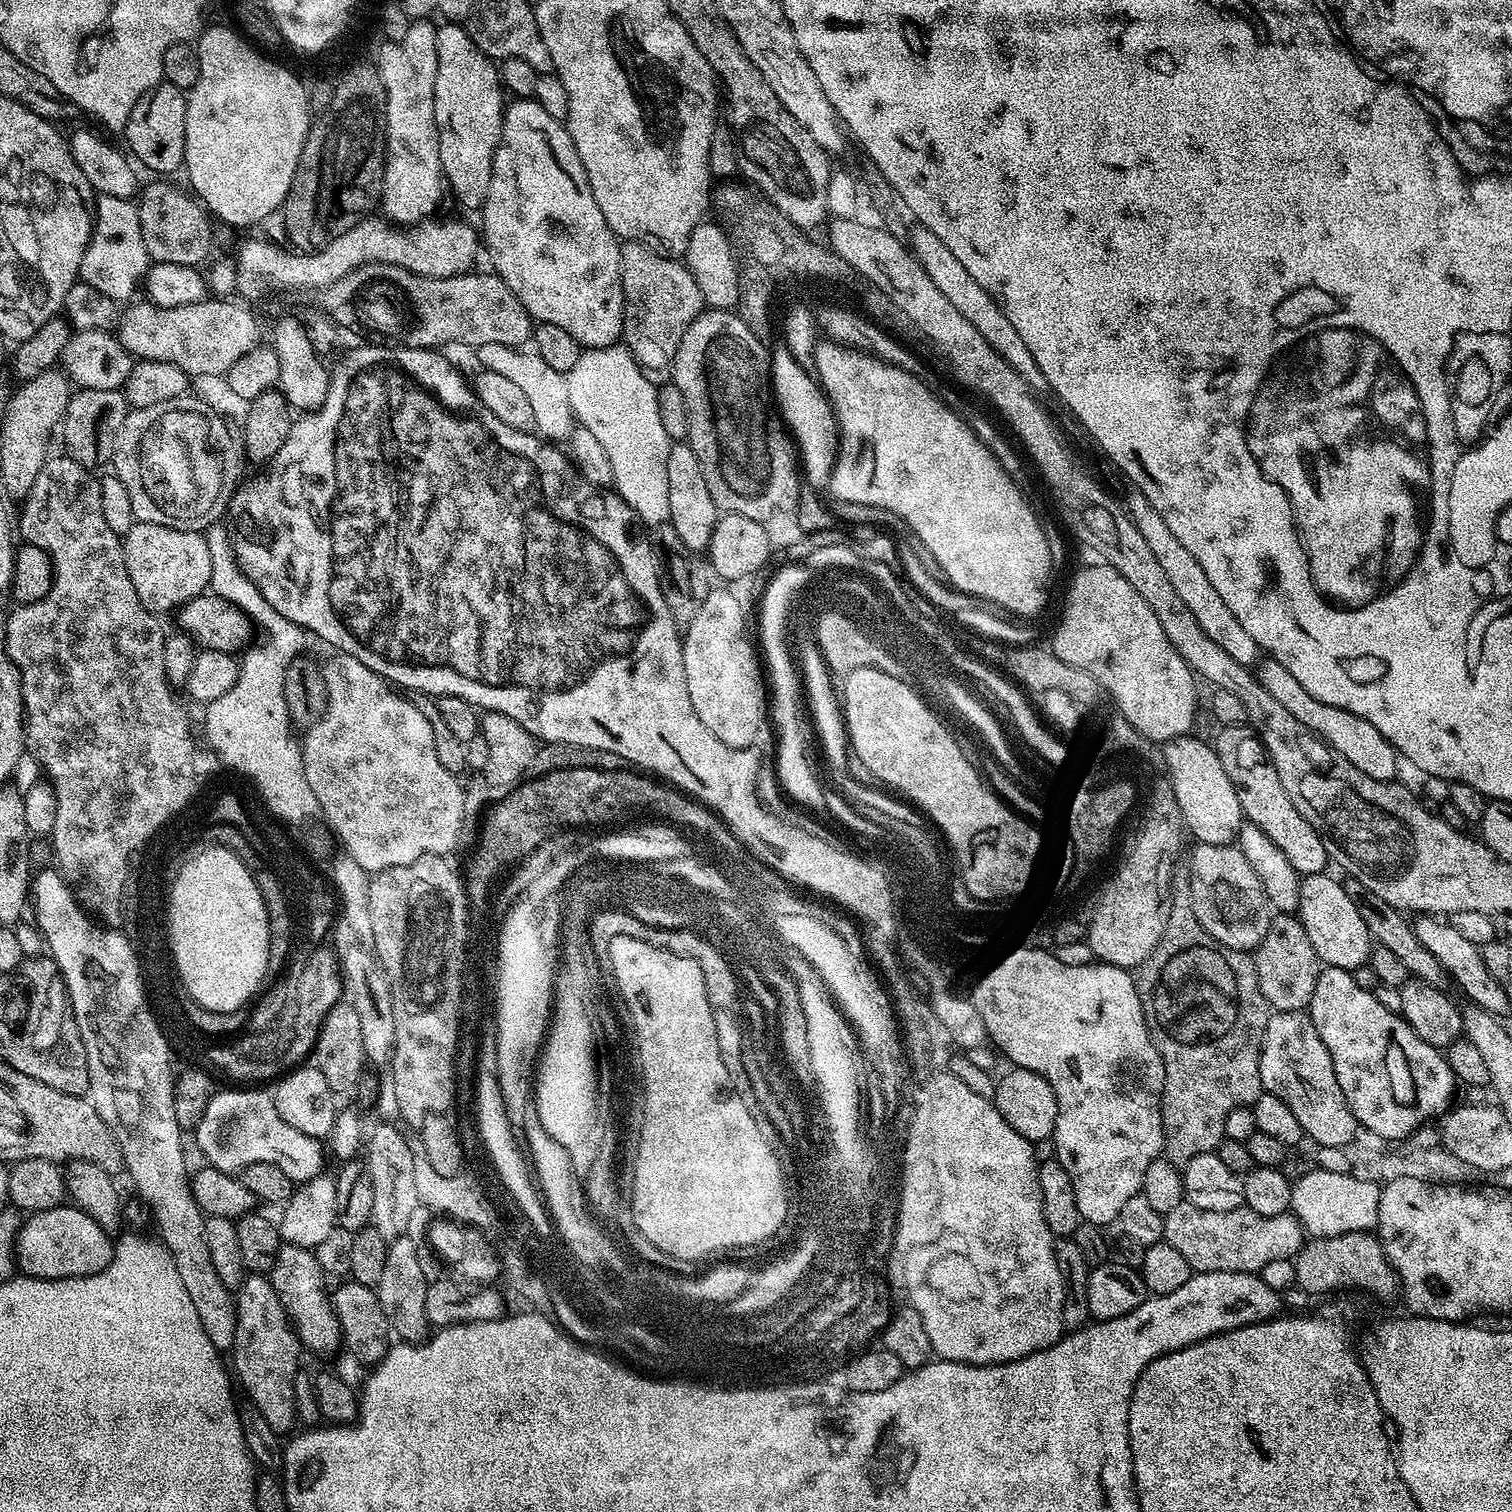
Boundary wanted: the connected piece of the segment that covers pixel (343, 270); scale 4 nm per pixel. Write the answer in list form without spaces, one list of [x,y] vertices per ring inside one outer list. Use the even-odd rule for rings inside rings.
[[[372,214],[359,220],[346,230],[346,234],[334,238],[334,242],[318,252],[286,252],[268,240],[244,240],[236,252],[236,264],[232,260],[211,261],[212,269],[207,269],[206,283],[216,294],[232,294],[228,292],[237,288],[244,296],[264,296],[271,288],[280,292],[292,292],[295,288],[329,288],[338,278],[367,264],[393,264],[440,279],[471,273],[477,267],[476,259],[479,256],[481,259],[482,236],[475,223],[432,218],[426,226],[393,226],[387,219],[377,216]]]

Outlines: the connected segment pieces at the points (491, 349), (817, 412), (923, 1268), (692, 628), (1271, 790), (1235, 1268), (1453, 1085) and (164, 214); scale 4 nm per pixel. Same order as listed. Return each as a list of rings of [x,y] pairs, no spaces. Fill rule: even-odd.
[[[487,343],[475,348],[474,355],[481,369],[503,374],[526,390],[534,406],[536,432],[541,437],[552,442],[556,442],[559,436],[567,437],[570,432],[568,408],[576,412],[575,423],[590,430],[590,434],[602,442],[606,458],[610,458],[616,495],[628,503],[641,524],[669,523],[670,489],[666,483],[666,458],[673,441],[668,439],[658,414],[657,385],[646,379],[627,348],[613,346],[581,351],[574,370],[563,374],[550,370],[535,351],[517,350],[510,345]]]
[[[783,344],[773,347],[770,354],[770,386],[781,419],[791,432],[799,452],[804,482],[817,492],[827,489],[831,485],[832,465],[839,445],[839,429],[831,404],[819,383]]]
[[[951,1074],[945,1079],[938,1079],[924,1094],[924,1110],[918,1120],[922,1127],[916,1132],[916,1140],[912,1140],[912,1148],[908,1148],[908,1183],[898,1192],[898,1215],[896,1217],[896,1234],[894,1237],[894,1262],[900,1267],[900,1276],[904,1279],[904,1288],[908,1291],[907,1303],[922,1318],[922,1326],[926,1326],[926,1335],[930,1337],[930,1346],[939,1359],[958,1362],[959,1364],[1005,1364],[1026,1358],[1043,1348],[1054,1346],[1065,1335],[1062,1322],[1062,1306],[1064,1305],[1064,1279],[1062,1270],[1058,1270],[1056,1261],[1056,1245],[1050,1226],[1046,1226],[1046,1218],[1042,1214],[1042,1194],[1038,1182],[1038,1159],[1033,1141],[1026,1139],[1018,1130],[1009,1126],[999,1113],[992,1100],[982,1098],[982,1094],[974,1094],[966,1082],[958,1082]]]
[[[713,587],[702,602],[698,614],[694,614],[694,618],[686,626],[682,643],[686,690],[690,694],[694,714],[698,714],[698,718],[702,718],[702,726],[706,726],[706,730],[710,730],[714,738],[726,742],[726,746],[752,748],[755,745],[756,735],[760,732],[760,723],[764,720],[766,684],[763,679],[760,681],[762,664],[760,660],[756,661],[757,649],[752,649],[752,644],[748,641],[748,628],[744,625],[744,608],[740,605],[739,598],[724,588]]]
[[[1248,726],[1220,728],[1217,733],[1214,747],[1222,762],[1222,770],[1226,770],[1238,794],[1245,821],[1258,826],[1258,830],[1262,830],[1262,834],[1266,834],[1266,838],[1270,838],[1270,842],[1274,842],[1274,846],[1286,854],[1287,861],[1301,877],[1321,875],[1327,869],[1324,867],[1328,864],[1330,849],[1314,826],[1310,826],[1310,822],[1298,814],[1298,806],[1290,802],[1290,794],[1286,794],[1286,786],[1282,786],[1278,770],[1274,770],[1271,760],[1258,749],[1261,745],[1259,736]]]
[[[1187,1202],[1163,1213],[1163,1243],[1174,1246],[1197,1272],[1250,1272],[1259,1274],[1269,1262],[1292,1260],[1306,1243],[1304,1227],[1291,1211],[1263,1216],[1247,1206],[1234,1210],[1198,1210]]]
[[[1321,967],[1306,1011],[1318,1030],[1318,1038],[1322,1038],[1322,1042],[1330,1050],[1338,1086],[1354,1114],[1357,1125],[1363,1131],[1365,1128],[1366,1131],[1373,1132],[1380,1139],[1377,1141],[1407,1141],[1412,1133],[1435,1121],[1432,1120],[1435,1116],[1443,1117],[1449,1111],[1453,1103],[1452,1095],[1456,1088],[1458,1089],[1458,1081],[1450,1070],[1447,1055],[1441,1049],[1430,1046],[1430,1042],[1422,1042],[1422,1038],[1414,1034],[1403,1016],[1382,1006],[1374,992],[1362,990],[1362,986],[1354,982],[1349,969]]]
[[[167,179],[153,180],[156,180],[153,184],[148,184],[145,188],[143,185],[138,196],[138,218],[142,222],[142,242],[146,242],[149,261],[191,268],[203,265],[203,260],[207,261],[213,255],[211,254],[212,226],[208,222],[209,213],[195,195],[187,191],[184,193],[176,184],[167,184],[164,181]]]

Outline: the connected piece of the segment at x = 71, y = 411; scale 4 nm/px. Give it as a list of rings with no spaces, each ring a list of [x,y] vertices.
[[[93,388],[73,391],[62,421],[63,451],[71,460],[77,460],[83,468],[89,470],[95,469],[95,464],[107,465],[114,454],[118,430],[122,430],[122,422],[126,422],[129,411],[130,405],[123,391]]]

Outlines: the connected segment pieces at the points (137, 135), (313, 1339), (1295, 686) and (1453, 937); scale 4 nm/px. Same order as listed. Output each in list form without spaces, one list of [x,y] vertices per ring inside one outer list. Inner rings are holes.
[[[167,82],[154,85],[149,92],[142,94],[142,98],[138,98],[138,102],[134,102],[134,110],[130,110],[130,118],[122,136],[128,139],[127,151],[133,157],[136,155],[150,171],[156,172],[152,174],[181,171],[186,146],[187,105],[185,89]]]
[[[285,1243],[278,1254],[278,1262],[274,1262],[270,1279],[301,1345],[320,1356],[328,1356],[333,1351],[332,1356],[341,1347],[342,1333],[332,1309],[330,1288],[324,1285],[326,1277],[318,1266],[315,1251]]]
[[[1271,658],[1265,659],[1255,669],[1255,673],[1260,684],[1266,686],[1266,690],[1274,698],[1278,698],[1278,702],[1290,714],[1294,714],[1294,718],[1298,718],[1298,722],[1302,722],[1302,726],[1306,726],[1306,730],[1313,732],[1319,740],[1325,740],[1335,752],[1342,754],[1342,758],[1346,758],[1346,762],[1354,760],[1352,756],[1364,754],[1364,748],[1360,746],[1360,742],[1364,742],[1364,734],[1368,734],[1366,730],[1368,730],[1370,722],[1366,722],[1366,718],[1358,718],[1358,714],[1350,714],[1350,710],[1342,710],[1338,706],[1328,706],[1326,702],[1320,702],[1318,698],[1314,698],[1314,694],[1309,694],[1298,683],[1298,678],[1294,678],[1294,674],[1290,674],[1290,670],[1286,670],[1286,666],[1282,666],[1282,662]]]
[[[1420,914],[1415,917],[1414,927],[1416,929],[1416,937],[1418,942],[1422,942],[1422,946],[1426,946],[1426,950],[1430,950],[1430,954],[1434,958],[1438,958],[1438,962],[1443,966],[1445,973],[1469,996],[1471,1003],[1488,1012],[1492,1016],[1503,1017],[1504,1011],[1510,1008],[1510,1002],[1506,998],[1506,993],[1502,991],[1502,986],[1498,986],[1498,982],[1494,982],[1494,978],[1490,974],[1490,970],[1486,970],[1486,962],[1484,961],[1483,951],[1467,938],[1462,938],[1462,934],[1458,934],[1458,930],[1454,930],[1451,922],[1442,921],[1432,914]]]

